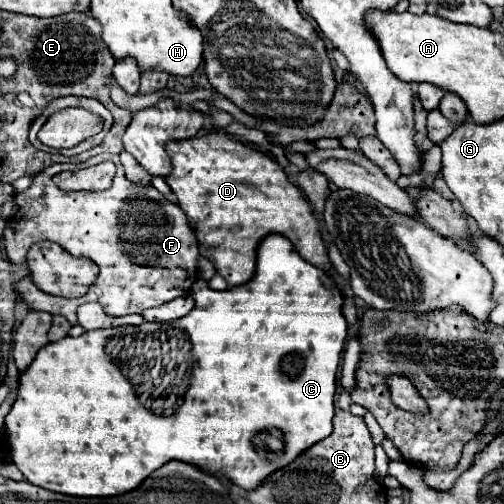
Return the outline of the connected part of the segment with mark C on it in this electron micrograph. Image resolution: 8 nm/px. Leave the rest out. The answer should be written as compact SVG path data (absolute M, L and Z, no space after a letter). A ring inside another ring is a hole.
M269 235L261 241L257 249L257 263L259 263L257 273L249 283L231 287L225 291L213 291L207 285L207 281L197 279L197 283L192 285L189 292L195 301L195 307L189 315L177 321L141 323L137 327L111 327L111 329L87 331L81 337L65 337L59 343L49 343L43 349L39 349L31 367L21 375L17 401L11 413L5 417L11 457L17 469L23 473L25 481L39 485L43 489L63 493L63 495L73 495L73 497L113 497L139 487L139 483L147 479L151 471L157 471L159 467L163 467L163 463L181 461L187 465L197 465L201 471L207 471L209 475L225 477L227 481L239 485L241 489L253 491L255 487L259 487L259 483L263 483L263 479L267 479L267 475L279 471L279 467L287 467L287 463L291 463L291 459L301 455L307 447L329 437L333 431L331 419L333 419L335 371L339 367L339 355L343 351L343 343L347 337L347 321L341 313L343 297L335 287L333 279L325 271L319 271L315 265L307 263L293 249L291 241L283 235ZM109 345L115 345L115 363L111 361ZM123 369L131 369L131 383L125 379ZM273 429L281 433L283 449L277 453L273 453L271 449L267 451L257 449L253 445L253 437L259 433L271 433Z

